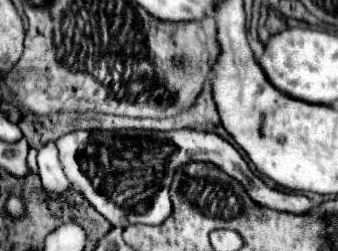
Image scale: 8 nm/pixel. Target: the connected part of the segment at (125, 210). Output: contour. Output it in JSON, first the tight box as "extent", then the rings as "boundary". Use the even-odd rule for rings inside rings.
{"extent":[56,128,312,226],"boundary":[[[180,128],[180,130],[76,130],[60,136],[56,140],[60,150],[60,162],[64,174],[70,180],[70,186],[82,190],[84,198],[112,224],[112,226],[130,226],[130,224],[162,224],[170,212],[172,202],[168,188],[174,176],[174,170],[190,160],[212,162],[246,188],[254,202],[294,214],[304,214],[312,208],[312,202],[304,194],[280,192],[270,188],[262,178],[258,178],[238,150],[226,142],[216,132]]]}

